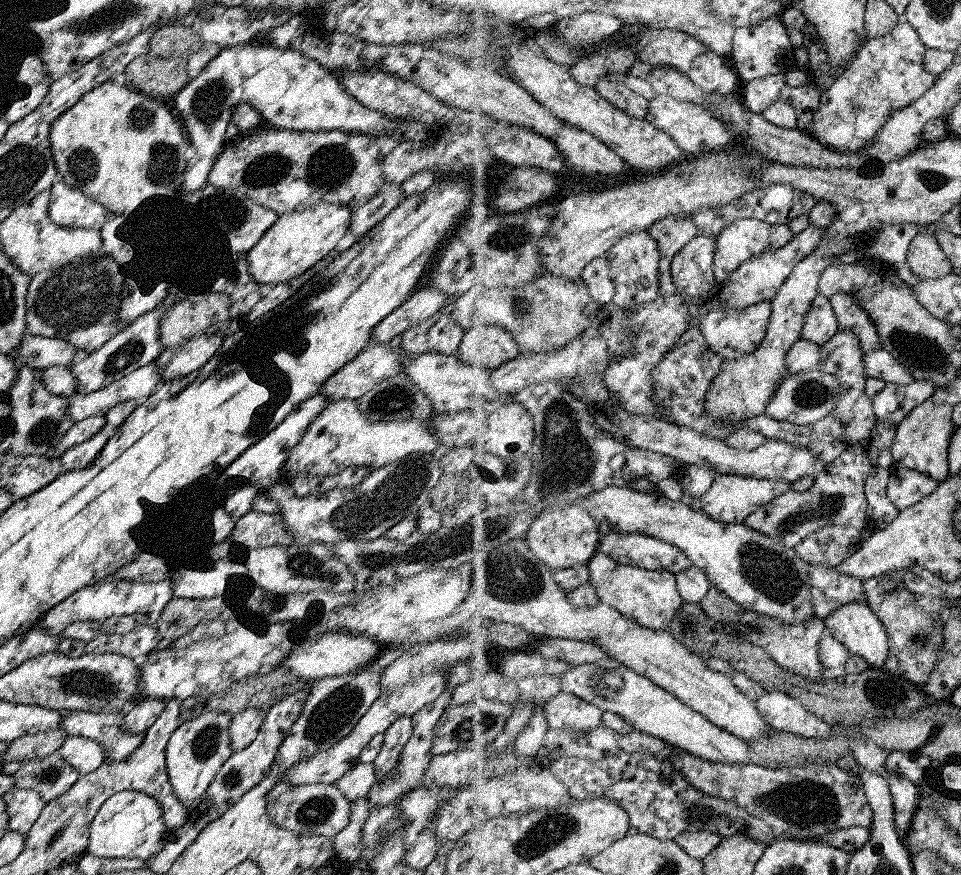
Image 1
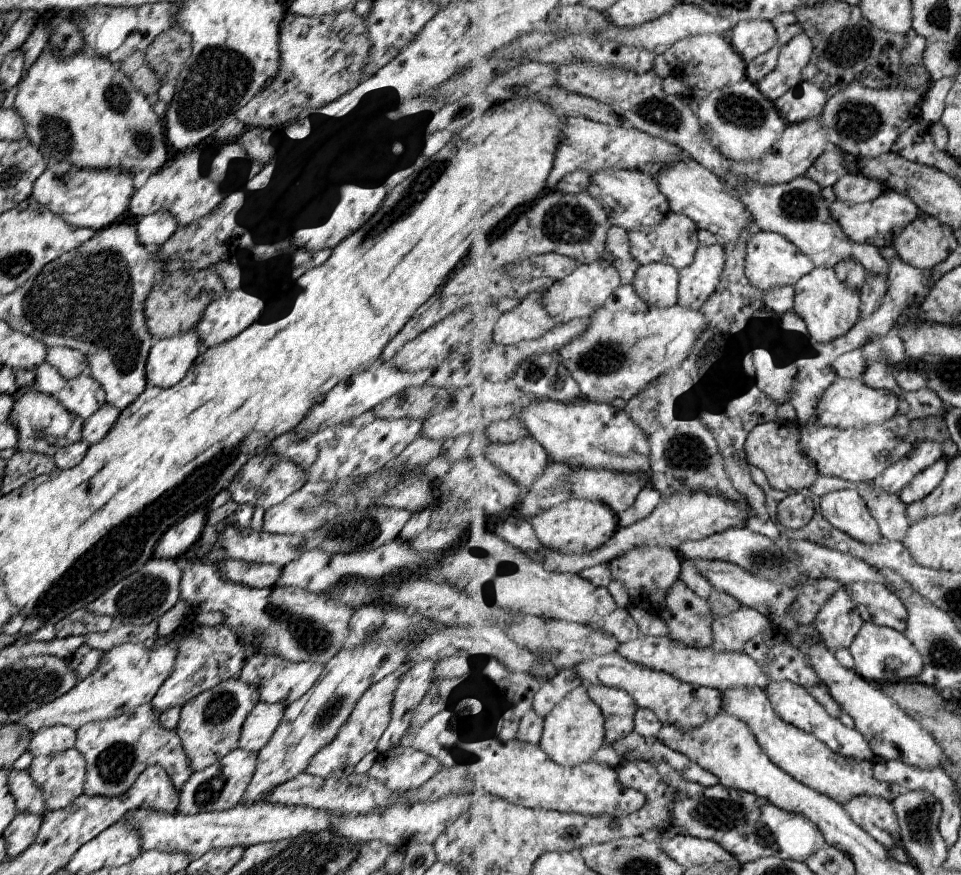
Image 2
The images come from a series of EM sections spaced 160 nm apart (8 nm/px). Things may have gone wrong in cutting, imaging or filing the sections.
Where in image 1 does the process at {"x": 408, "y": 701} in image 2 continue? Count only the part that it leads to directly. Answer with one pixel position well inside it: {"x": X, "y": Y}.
{"x": 395, "y": 737}

